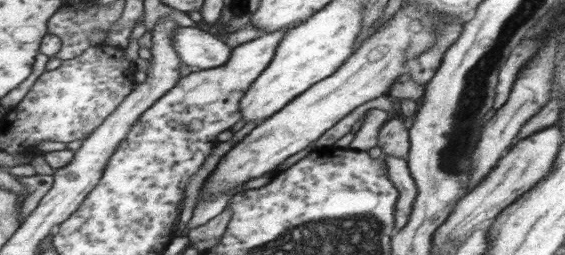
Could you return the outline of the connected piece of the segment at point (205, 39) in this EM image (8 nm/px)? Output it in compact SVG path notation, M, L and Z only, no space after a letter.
M179 27L172 43L183 65L191 69L217 68L230 58L230 47L214 35L196 27Z

